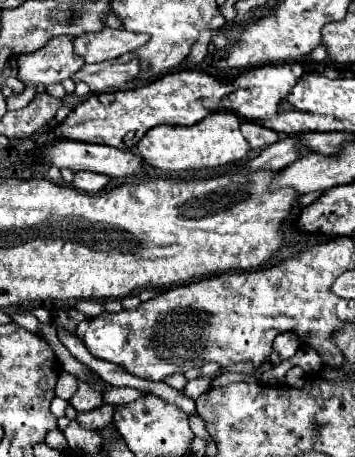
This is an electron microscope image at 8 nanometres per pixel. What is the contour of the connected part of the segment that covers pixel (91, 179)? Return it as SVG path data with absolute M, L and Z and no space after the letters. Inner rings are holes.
M75 172L73 176L73 186L81 192L89 192L95 194L99 190L103 190L109 182L109 176L105 174L97 174L97 172Z

